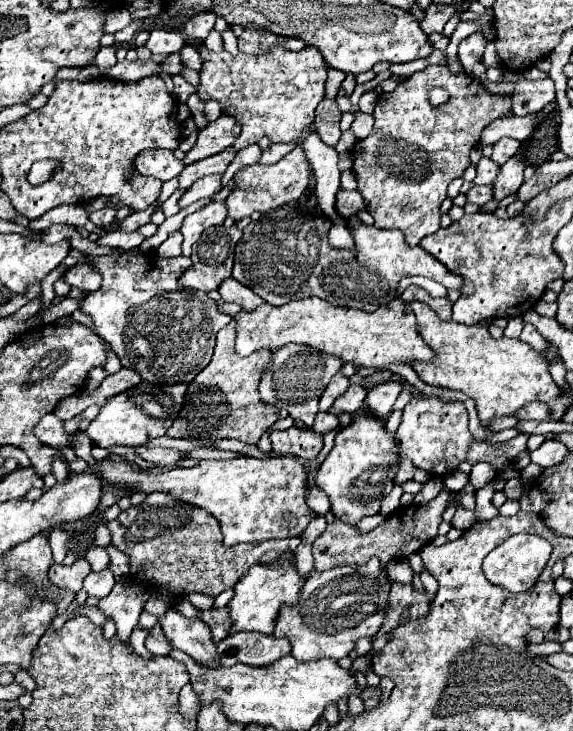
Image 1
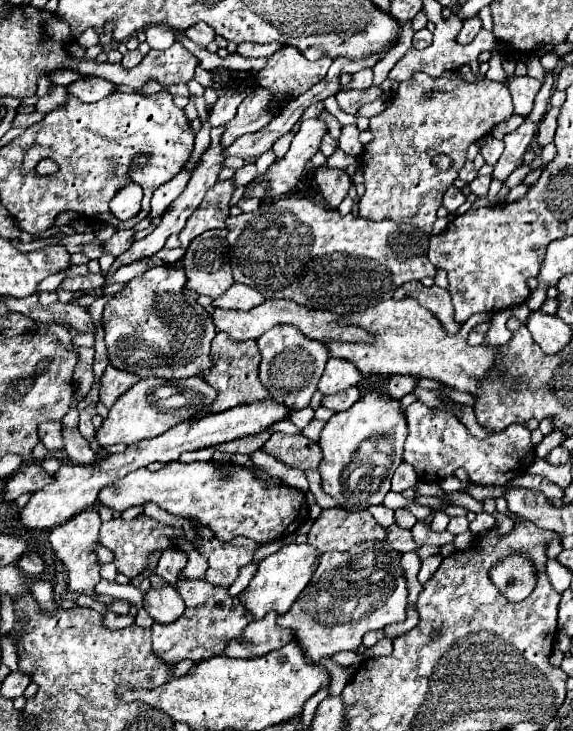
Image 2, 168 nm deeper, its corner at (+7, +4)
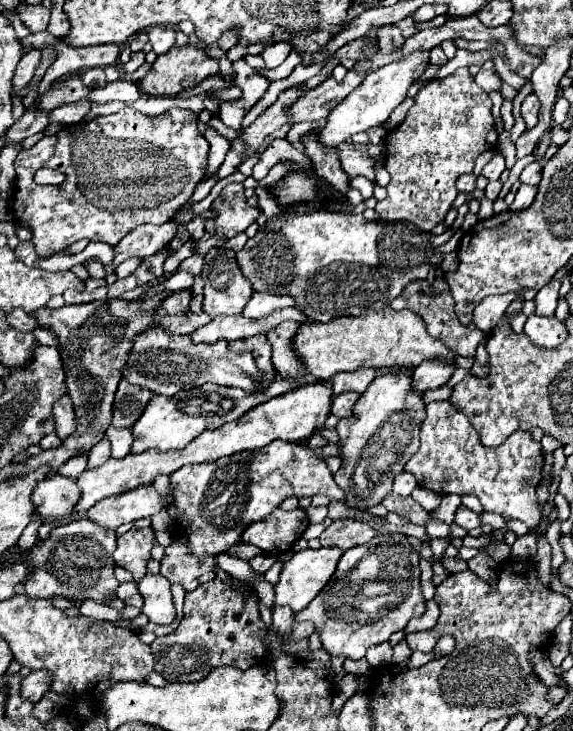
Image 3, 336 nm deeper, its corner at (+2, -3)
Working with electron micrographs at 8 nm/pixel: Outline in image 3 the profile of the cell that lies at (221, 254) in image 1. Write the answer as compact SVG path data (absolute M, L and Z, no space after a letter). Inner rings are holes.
M214 246L204 256L204 268L202 268L202 280L204 280L204 312L212 318L222 314L240 314L246 306L246 300L252 296L252 284L246 280L238 268L236 252L226 246Z

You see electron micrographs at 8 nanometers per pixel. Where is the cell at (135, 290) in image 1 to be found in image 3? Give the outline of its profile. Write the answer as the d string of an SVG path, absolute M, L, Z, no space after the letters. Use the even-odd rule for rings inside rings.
M184 288L184 290L170 292L162 300L162 304L154 308L152 312L154 324L134 338L134 346L128 354L126 368L122 370L124 378L130 384L150 388L152 392L162 396L174 396L180 388L196 388L206 382L220 384L220 386L236 386L236 388L242 388L244 392L254 392L260 380L260 372L250 354L232 354L226 340L220 340L214 344L194 344L188 334L176 336L166 332L166 328L162 328L164 316L186 316L188 302L190 302L190 290Z

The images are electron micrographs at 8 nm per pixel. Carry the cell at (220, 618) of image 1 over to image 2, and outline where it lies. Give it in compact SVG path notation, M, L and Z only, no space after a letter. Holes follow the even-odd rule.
M181 579L176 589L185 601L185 613L169 625L153 625L153 653L167 665L177 665L183 659L199 663L215 655L221 655L229 641L241 639L241 631L245 629L247 621L253 621L253 617L249 617L249 611L241 605L239 597L231 597L227 587L209 585L207 581Z

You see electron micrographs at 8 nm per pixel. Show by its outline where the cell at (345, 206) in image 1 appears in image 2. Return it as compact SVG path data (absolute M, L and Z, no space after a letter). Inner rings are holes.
M327 165L317 167L315 181L321 187L325 201L333 209L337 209L337 205L347 197L347 189L351 187L351 179L349 179L347 171L343 171L343 169L331 169Z

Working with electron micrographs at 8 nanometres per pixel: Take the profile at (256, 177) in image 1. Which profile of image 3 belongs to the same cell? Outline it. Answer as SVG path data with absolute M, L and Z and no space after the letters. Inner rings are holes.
M416 52L410 54L398 62L392 62L384 68L378 68L376 72L368 74L364 78L364 82L352 92L348 94L328 116L326 126L318 132L316 140L322 148L336 148L338 144L346 142L352 134L368 130L372 126L382 126L388 116L392 114L392 110L406 98L406 92L414 80L414 76L420 76L422 70L428 64L428 52Z

